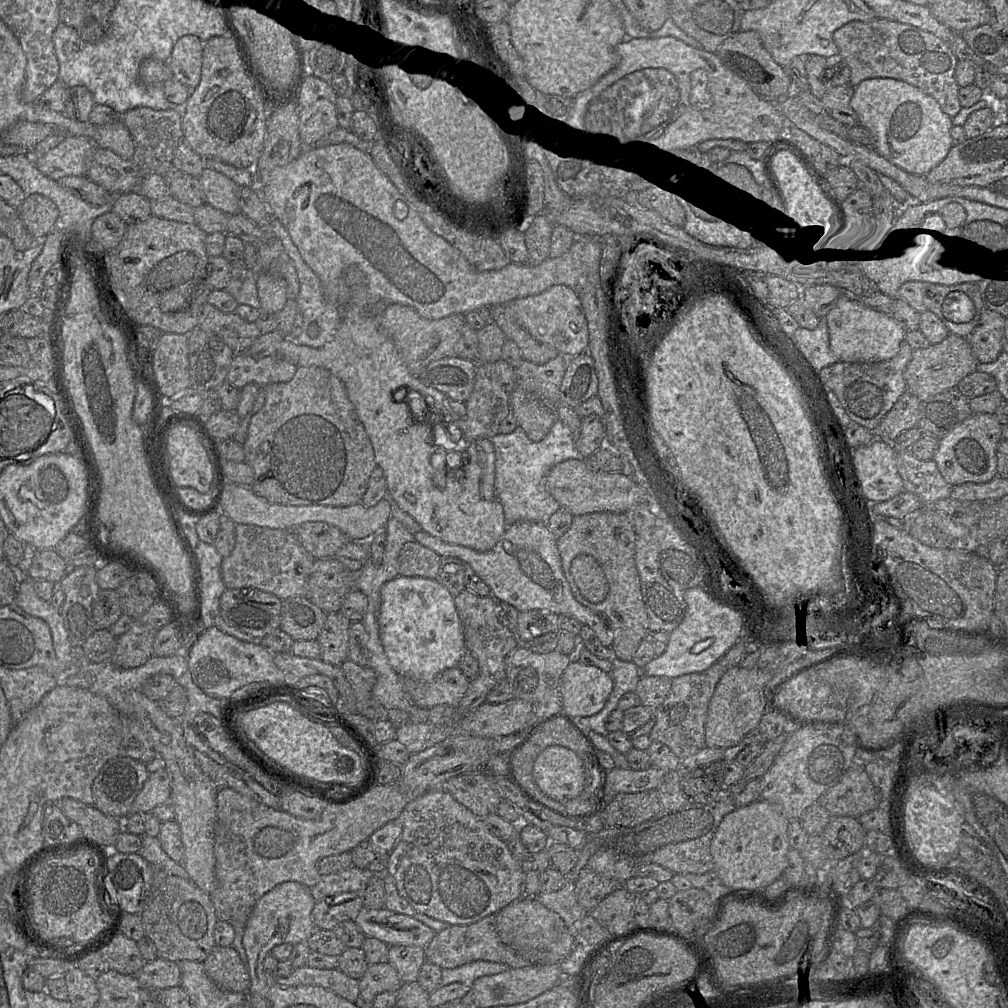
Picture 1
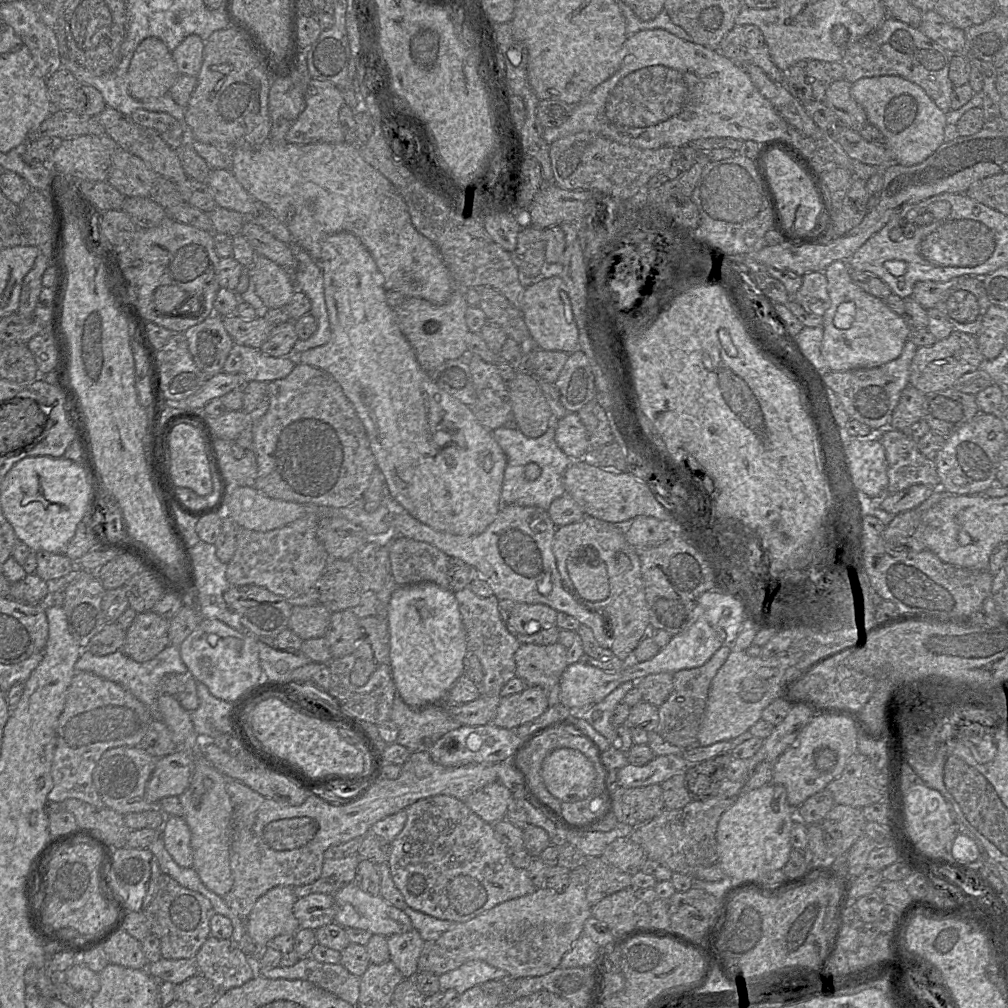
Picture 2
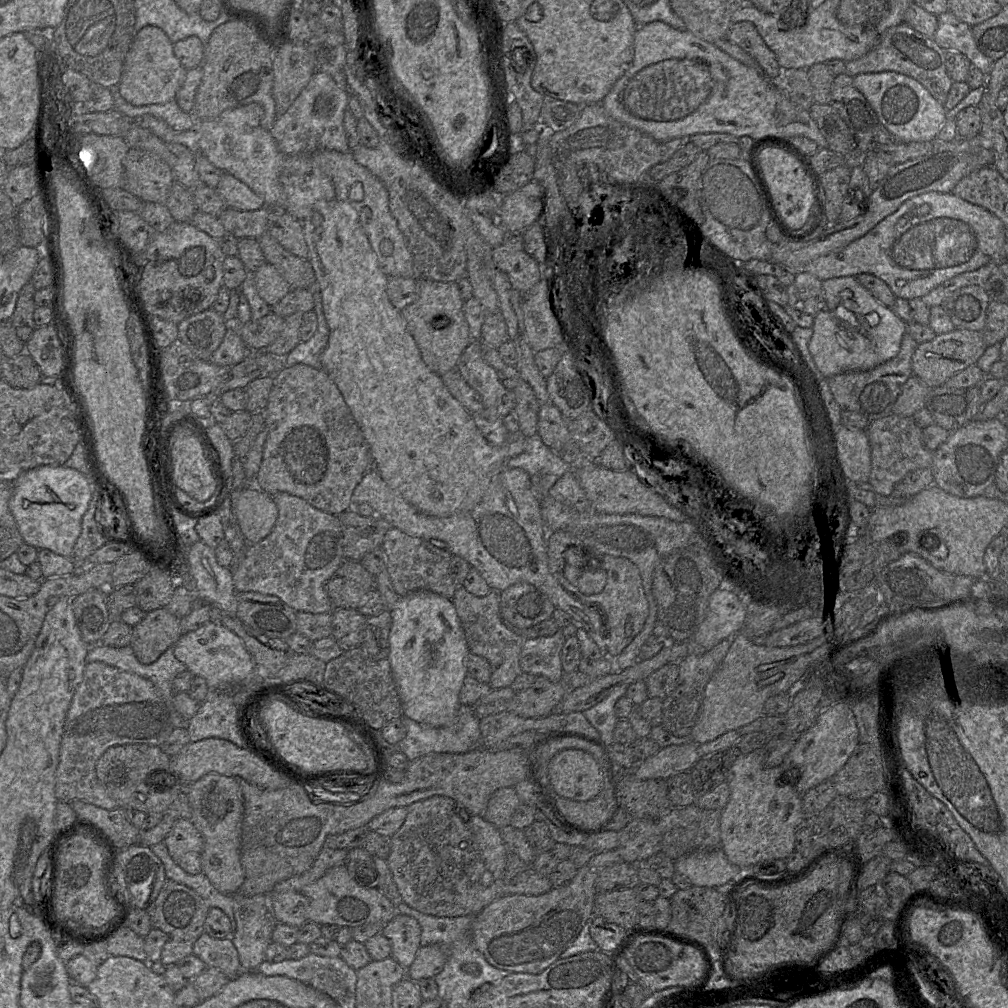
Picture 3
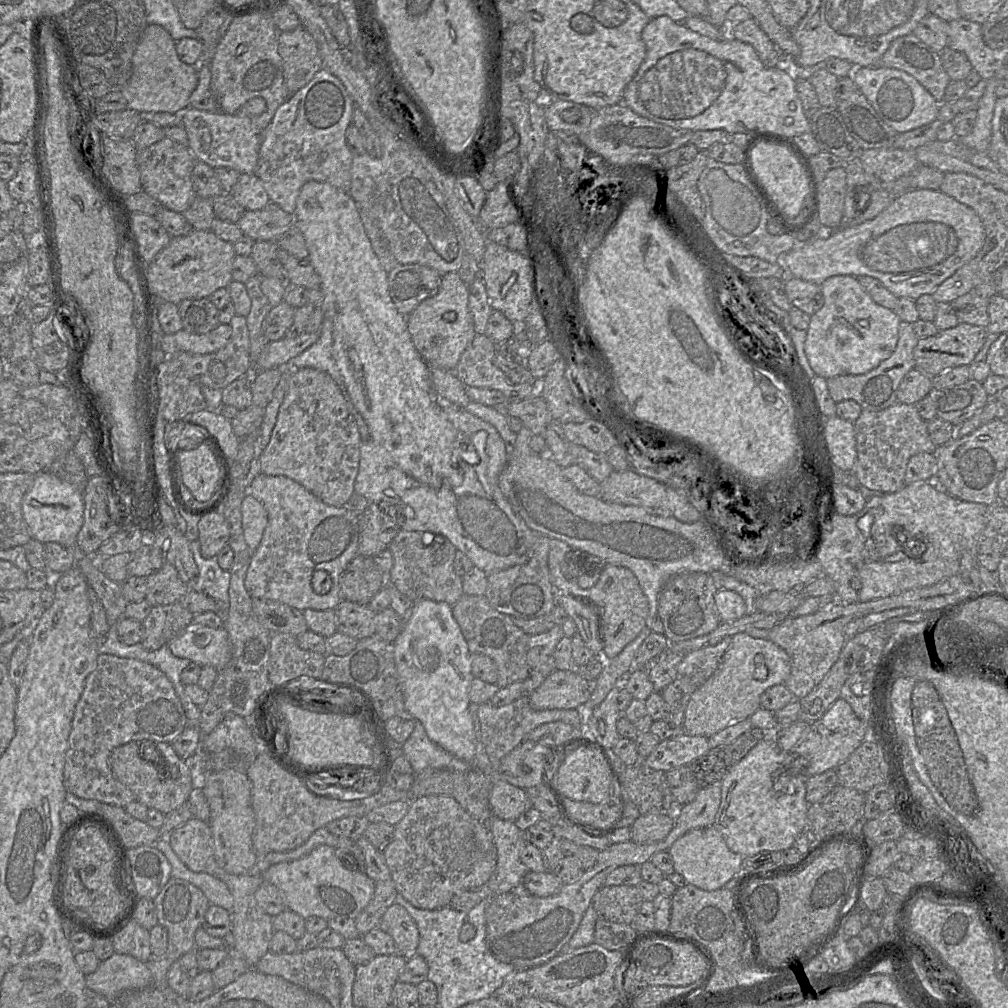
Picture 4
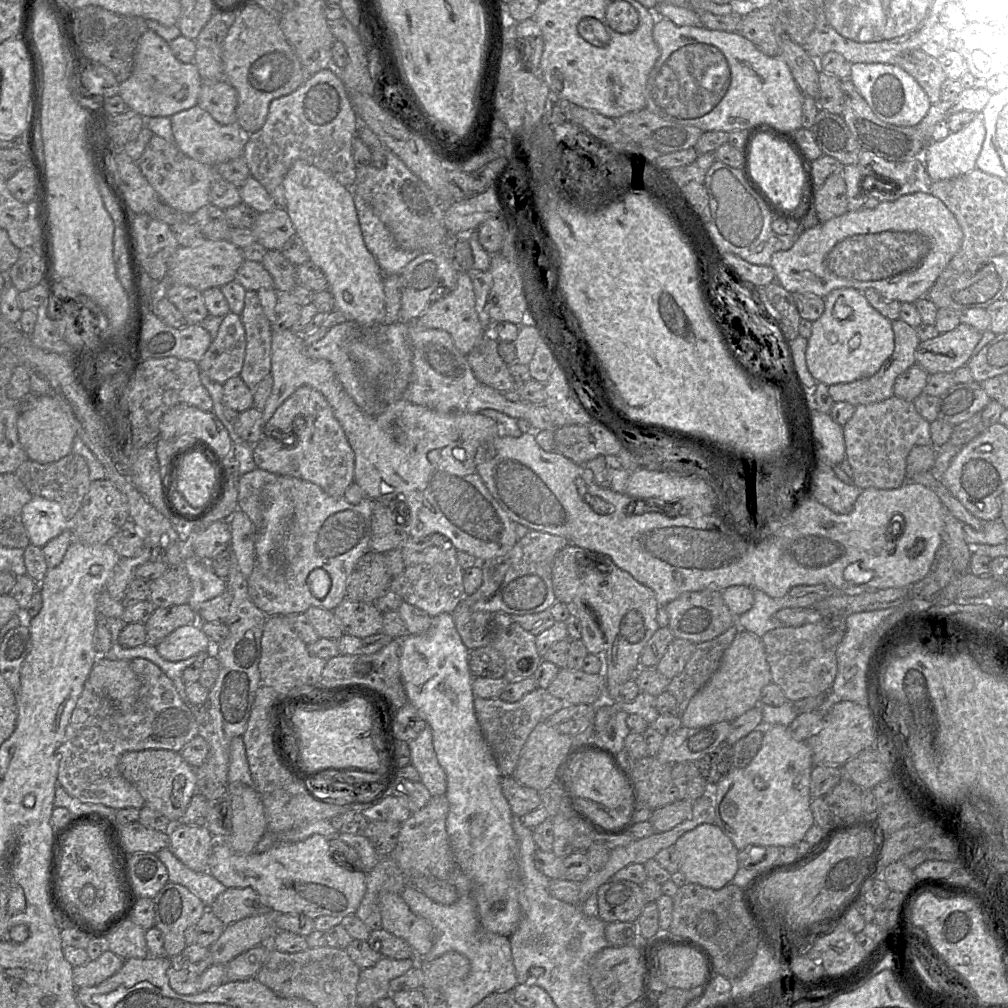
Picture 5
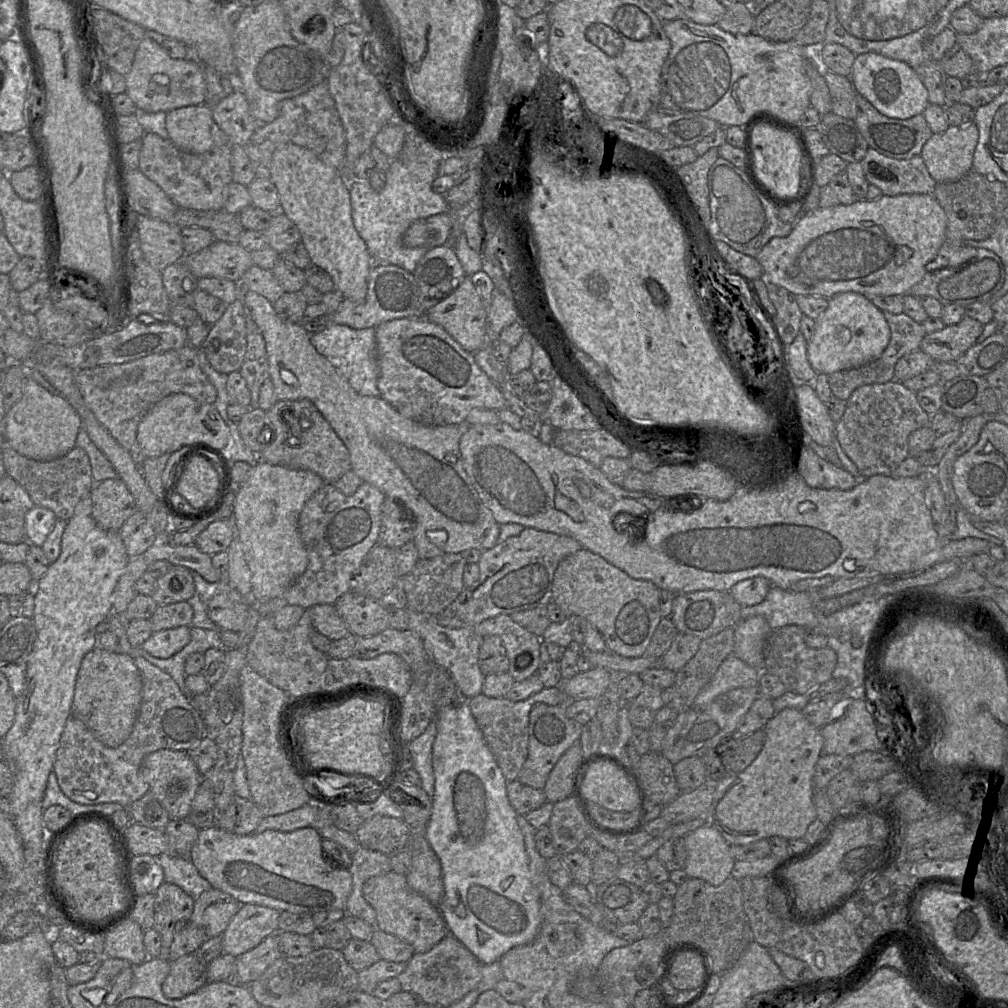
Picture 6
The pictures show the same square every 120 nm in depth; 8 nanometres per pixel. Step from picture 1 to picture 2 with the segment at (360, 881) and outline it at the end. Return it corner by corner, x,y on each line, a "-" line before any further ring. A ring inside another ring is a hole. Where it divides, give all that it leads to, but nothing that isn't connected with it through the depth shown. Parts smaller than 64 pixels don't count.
357,854
340,859
324,859
319,878
307,885
292,887
293,892
298,898
311,893
333,895
343,886
354,882
359,862

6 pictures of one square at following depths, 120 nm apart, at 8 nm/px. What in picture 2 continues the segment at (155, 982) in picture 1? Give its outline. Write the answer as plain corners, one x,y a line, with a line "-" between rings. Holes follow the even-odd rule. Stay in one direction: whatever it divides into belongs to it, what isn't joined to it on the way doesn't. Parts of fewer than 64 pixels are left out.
165,959
149,963
147,972
158,981
180,984
199,973
194,959

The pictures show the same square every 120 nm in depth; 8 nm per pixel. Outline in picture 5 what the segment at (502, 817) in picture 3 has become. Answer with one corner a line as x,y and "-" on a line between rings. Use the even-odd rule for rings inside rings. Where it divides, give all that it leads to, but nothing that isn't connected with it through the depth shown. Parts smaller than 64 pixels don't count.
503,776
501,787
515,816
522,817
541,806
540,792
521,785
512,776

